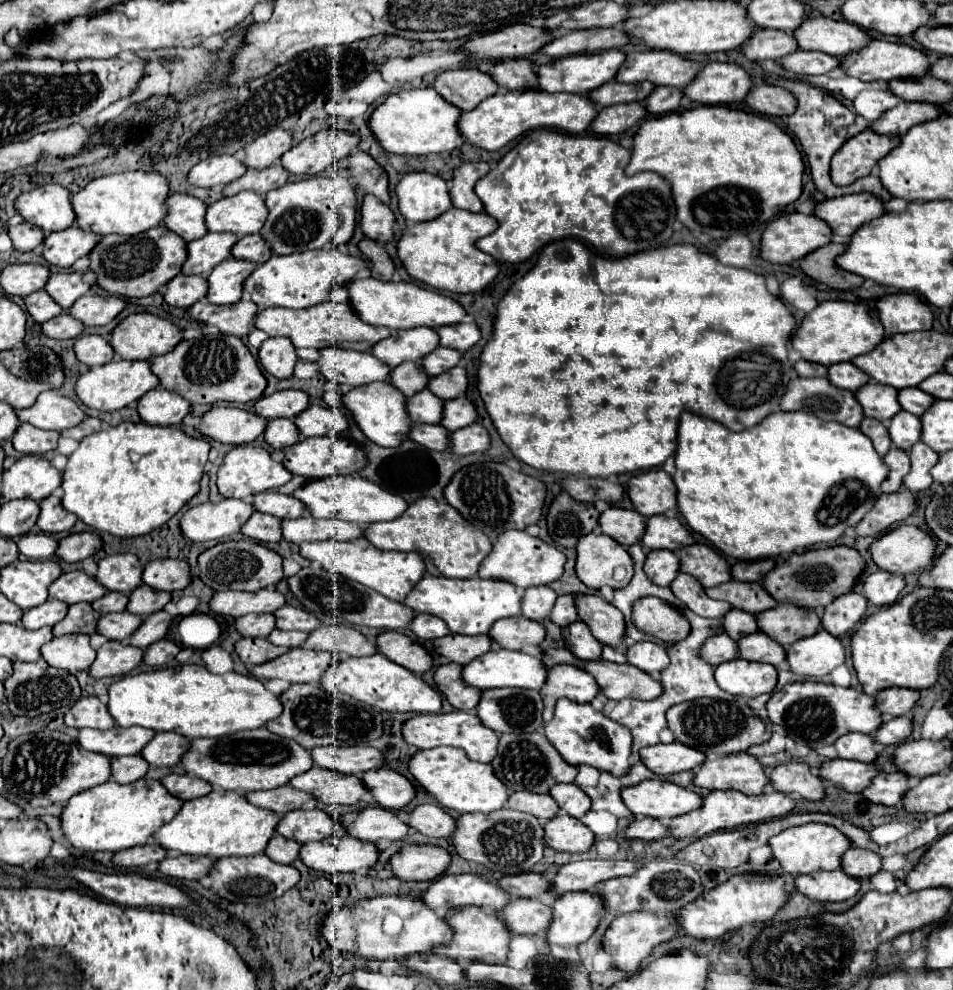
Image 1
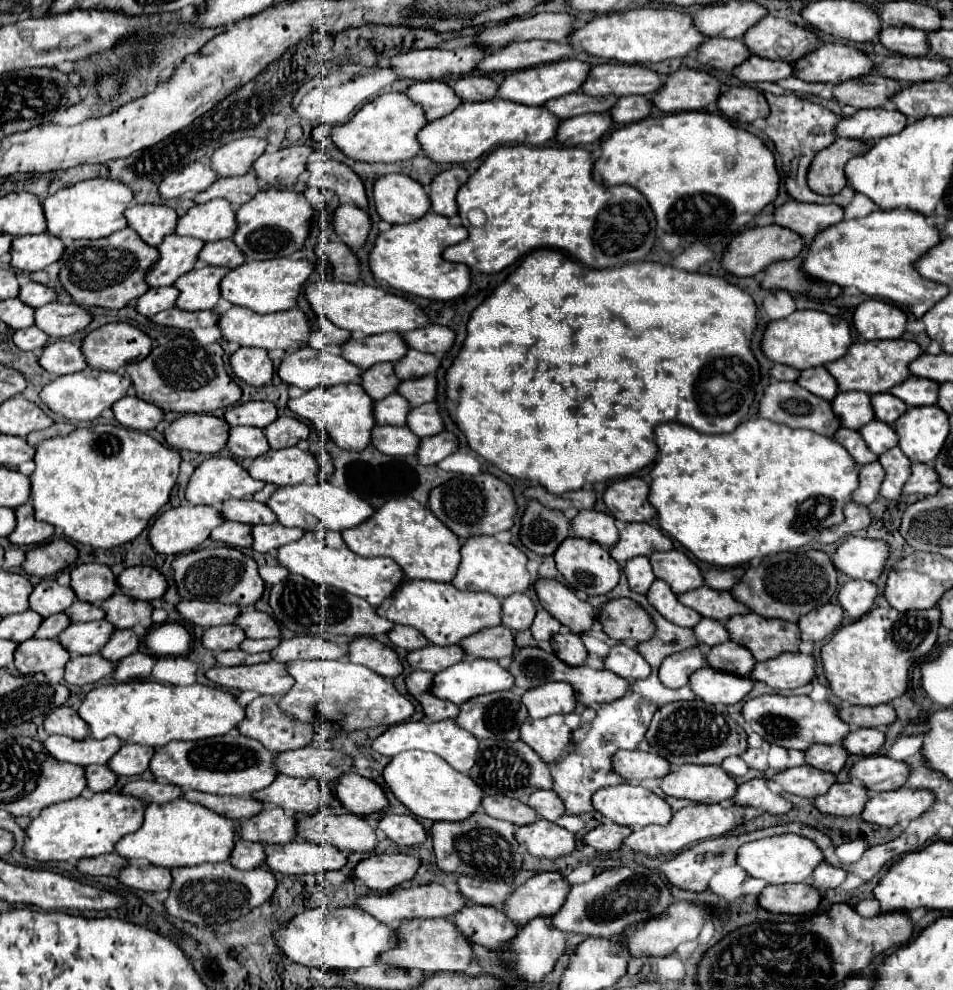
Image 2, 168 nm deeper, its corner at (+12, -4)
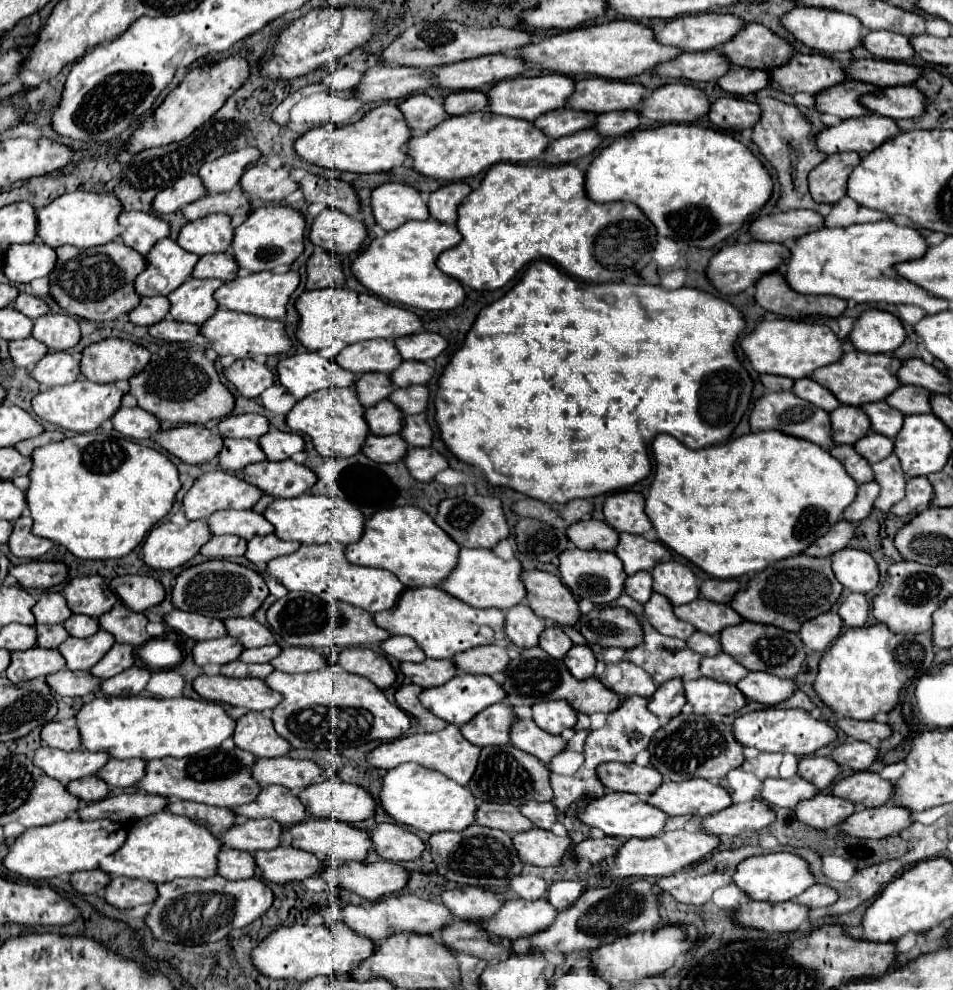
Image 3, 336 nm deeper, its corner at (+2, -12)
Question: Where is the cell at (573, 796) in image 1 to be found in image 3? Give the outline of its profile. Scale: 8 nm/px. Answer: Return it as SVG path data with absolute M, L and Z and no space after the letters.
M529 801L521 807L521 813L535 823L535 827L541 829L551 829L557 823L557 809L551 803L539 803L539 801Z

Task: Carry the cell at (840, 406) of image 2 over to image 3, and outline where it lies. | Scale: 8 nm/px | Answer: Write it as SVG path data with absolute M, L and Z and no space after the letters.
M839 405L835 411L831 411L831 425L833 425L833 441L841 445L857 443L871 429L867 413L863 413L861 407L851 405Z

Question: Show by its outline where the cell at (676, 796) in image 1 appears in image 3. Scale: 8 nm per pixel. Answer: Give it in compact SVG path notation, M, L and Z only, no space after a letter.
M607 793L605 797L593 799L583 813L579 813L579 819L589 825L605 831L605 835L619 837L619 839L631 839L631 837L655 837L663 831L667 815L653 805L647 805L639 795L629 793Z

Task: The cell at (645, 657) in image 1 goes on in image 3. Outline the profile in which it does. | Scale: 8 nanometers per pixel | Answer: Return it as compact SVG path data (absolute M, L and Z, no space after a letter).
M621 661L617 663L617 667L621 669L621 679L611 683L611 691L631 697L631 695L639 695L639 697L651 697L657 689L657 685L653 683L651 675L645 669L639 669L639 665L631 665L629 661Z

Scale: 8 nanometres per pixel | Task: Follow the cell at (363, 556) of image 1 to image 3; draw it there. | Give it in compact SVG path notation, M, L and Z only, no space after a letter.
M339 543L301 545L299 551L269 561L267 573L279 579L289 591L307 591L323 597L325 601L347 601L369 613L391 609L397 603L399 593L405 589L403 585L399 585L399 579L393 573L387 573L383 569L349 565L345 557L345 545Z

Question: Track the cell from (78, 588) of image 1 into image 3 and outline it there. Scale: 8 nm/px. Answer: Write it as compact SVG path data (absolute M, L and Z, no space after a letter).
M45 591L41 595L41 599L37 601L37 605L33 607L33 613L35 613L37 625L41 625L41 623L49 623L49 625L65 623L71 617L71 609L67 609L65 597L61 593L55 593L55 591Z

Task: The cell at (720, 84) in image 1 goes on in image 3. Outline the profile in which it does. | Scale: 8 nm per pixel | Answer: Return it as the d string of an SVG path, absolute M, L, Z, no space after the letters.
M667 83L645 97L641 115L659 123L693 123L711 109L703 89L687 83Z

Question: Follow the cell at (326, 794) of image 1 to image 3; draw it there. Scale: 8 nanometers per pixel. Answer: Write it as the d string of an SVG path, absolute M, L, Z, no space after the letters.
M269 785L261 791L261 795L247 805L241 805L237 809L233 809L237 815L241 817L249 817L249 819L261 819L261 817L269 817L279 821L285 827L291 827L295 823L301 823L309 817L307 809L303 809L299 795L291 793L287 789L283 789L281 785Z

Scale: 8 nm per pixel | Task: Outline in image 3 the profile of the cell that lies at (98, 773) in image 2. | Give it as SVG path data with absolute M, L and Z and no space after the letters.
M83 777L67 783L67 789L81 797L83 801L101 801L103 797L109 795L109 785L105 781L99 781L99 777Z

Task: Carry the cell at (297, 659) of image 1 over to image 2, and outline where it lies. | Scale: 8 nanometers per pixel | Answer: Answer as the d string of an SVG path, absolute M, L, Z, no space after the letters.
M277 661L241 667L213 667L205 673L209 681L229 691L257 691L259 695L285 695L293 687L293 679L285 673L285 665Z

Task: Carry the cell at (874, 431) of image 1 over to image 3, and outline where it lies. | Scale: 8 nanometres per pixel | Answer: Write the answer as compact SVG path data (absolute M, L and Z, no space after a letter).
M835 445L831 449L831 453L841 459L841 463L845 465L847 473L857 481L857 483L867 483L871 481L875 475L871 473L871 465L869 461L863 461L863 457L859 457L855 453L855 447L853 445Z

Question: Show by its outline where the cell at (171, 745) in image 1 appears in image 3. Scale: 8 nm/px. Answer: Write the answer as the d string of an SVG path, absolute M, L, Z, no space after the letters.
M109 759L109 763L97 773L103 781L107 781L113 787L131 787L141 781L145 773L147 761L115 761Z

